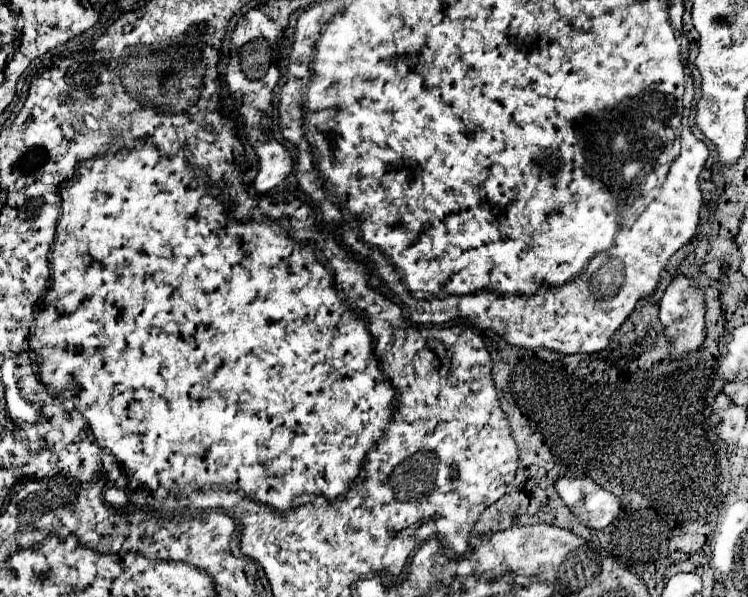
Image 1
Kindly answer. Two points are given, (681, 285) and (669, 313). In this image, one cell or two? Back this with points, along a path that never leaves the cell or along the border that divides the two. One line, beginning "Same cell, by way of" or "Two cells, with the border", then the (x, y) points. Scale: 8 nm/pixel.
Same cell, by way of (673, 298)

